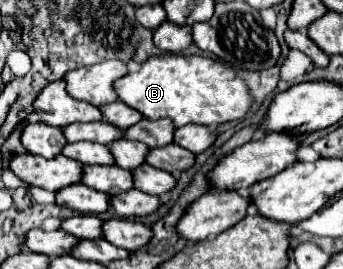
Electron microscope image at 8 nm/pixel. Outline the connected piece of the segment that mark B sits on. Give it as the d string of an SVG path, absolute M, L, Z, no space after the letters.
M150 56L142 62L138 72L116 80L114 90L124 104L136 108L144 118L170 118L176 128L186 124L208 126L240 120L252 104L244 80L238 78L232 68L206 56Z

